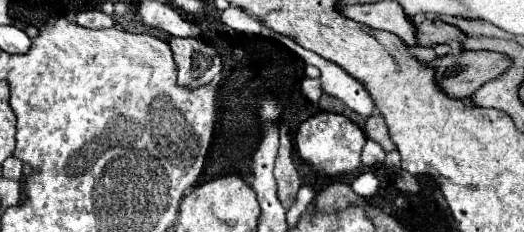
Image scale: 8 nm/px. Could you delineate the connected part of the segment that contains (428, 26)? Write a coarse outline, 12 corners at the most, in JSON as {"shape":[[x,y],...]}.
{"shape":[[442,21],[416,25],[420,47],[460,41],[464,35]]}

